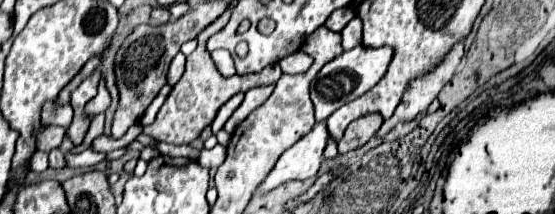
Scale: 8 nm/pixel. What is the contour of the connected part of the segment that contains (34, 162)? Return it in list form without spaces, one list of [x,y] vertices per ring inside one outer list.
[[[36,150],[31,157],[30,171],[43,172],[49,167],[48,154]]]

